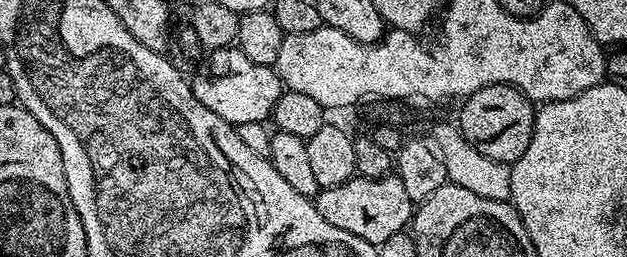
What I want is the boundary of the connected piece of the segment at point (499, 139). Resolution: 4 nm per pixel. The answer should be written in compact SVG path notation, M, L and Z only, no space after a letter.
M492 84L483 86L482 90L477 90L464 97L459 112L459 121L457 127L463 134L469 144L475 146L484 157L491 158L500 164L512 165L523 156L524 151L531 144L531 135L534 133L534 118L536 116L536 107L522 92L510 84Z

